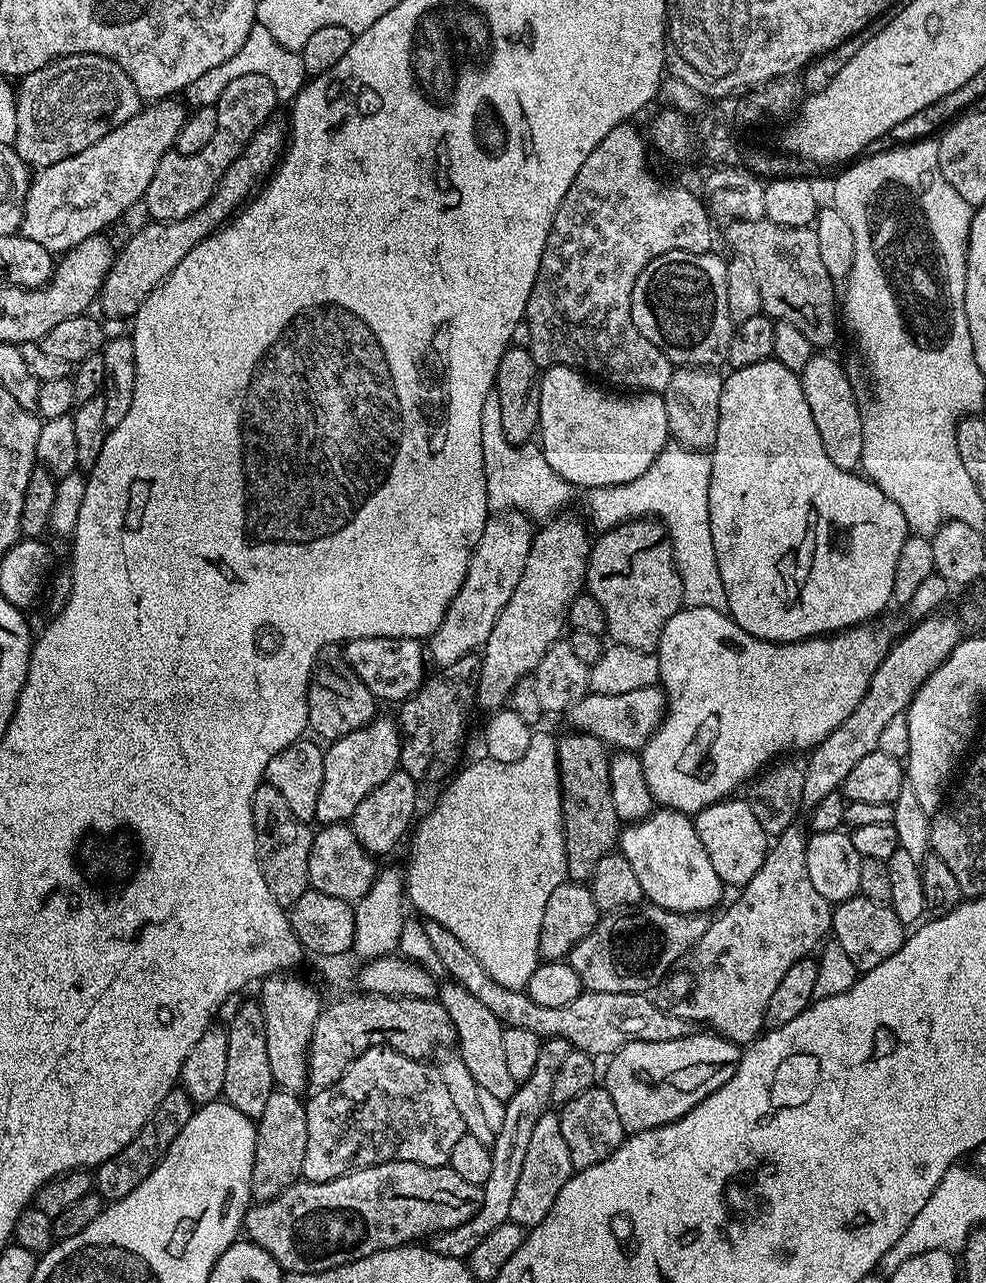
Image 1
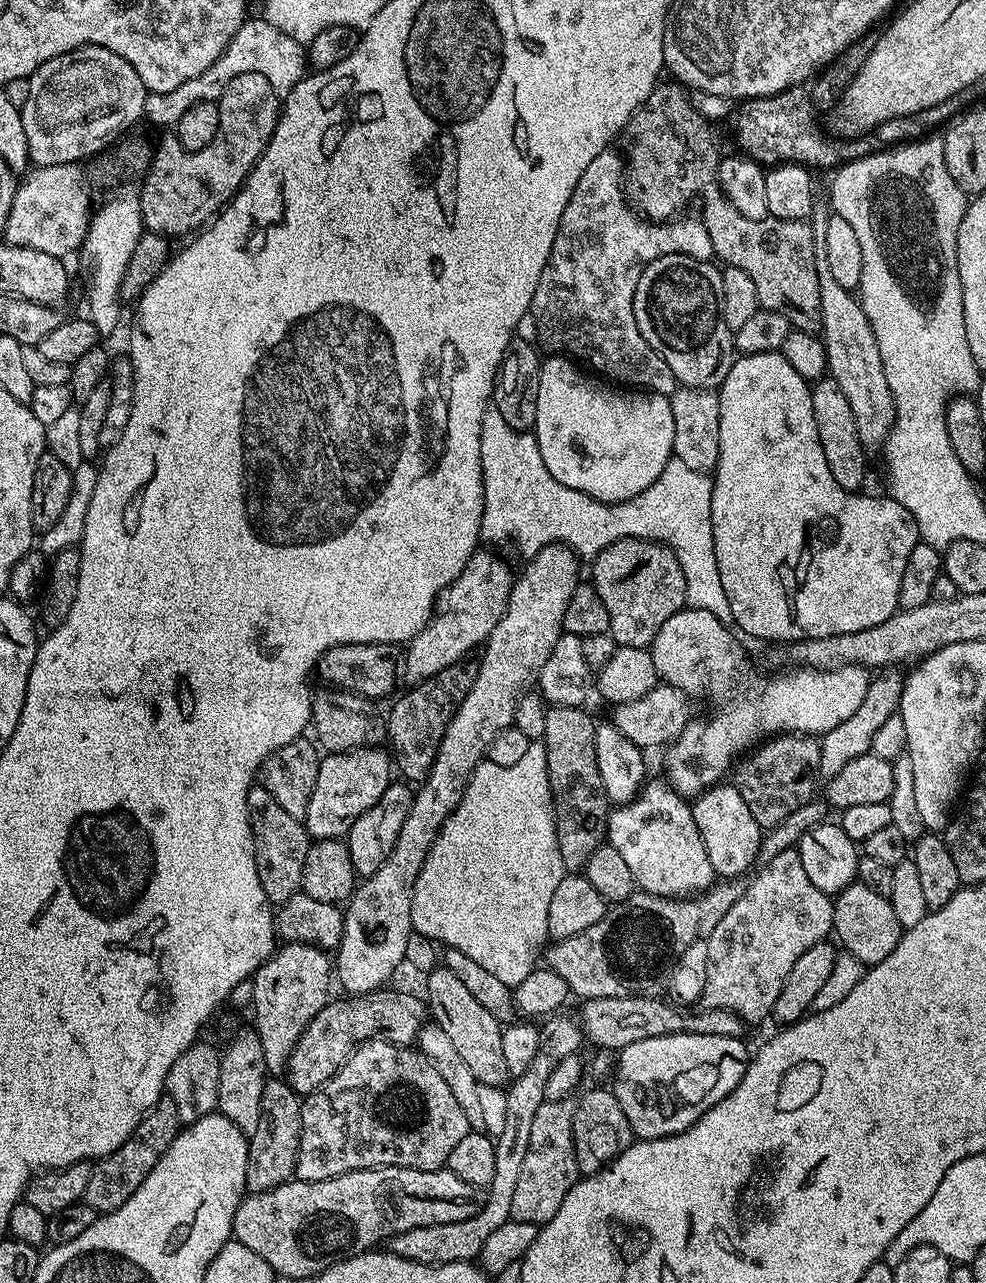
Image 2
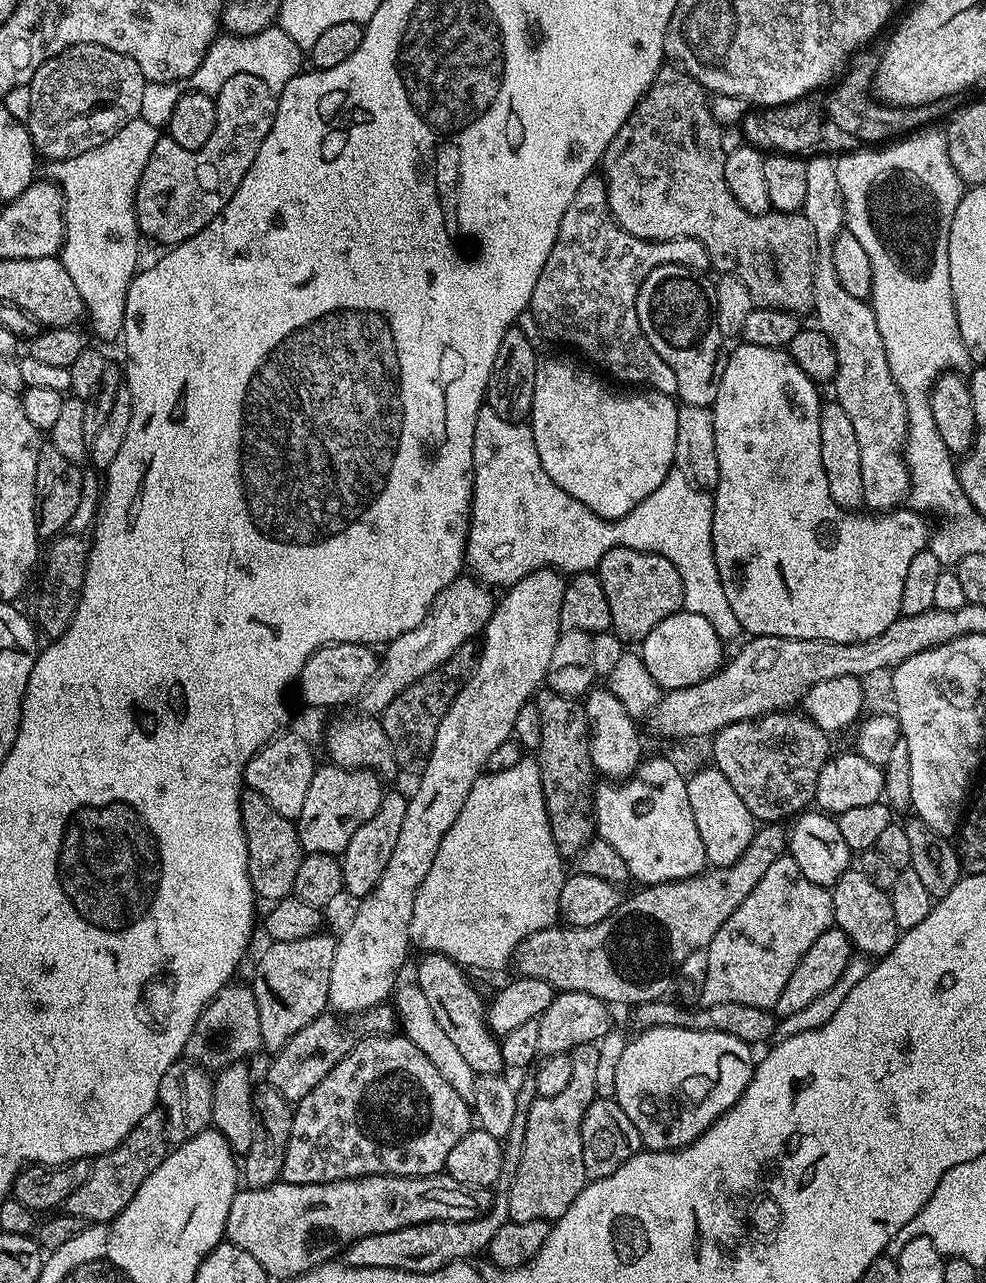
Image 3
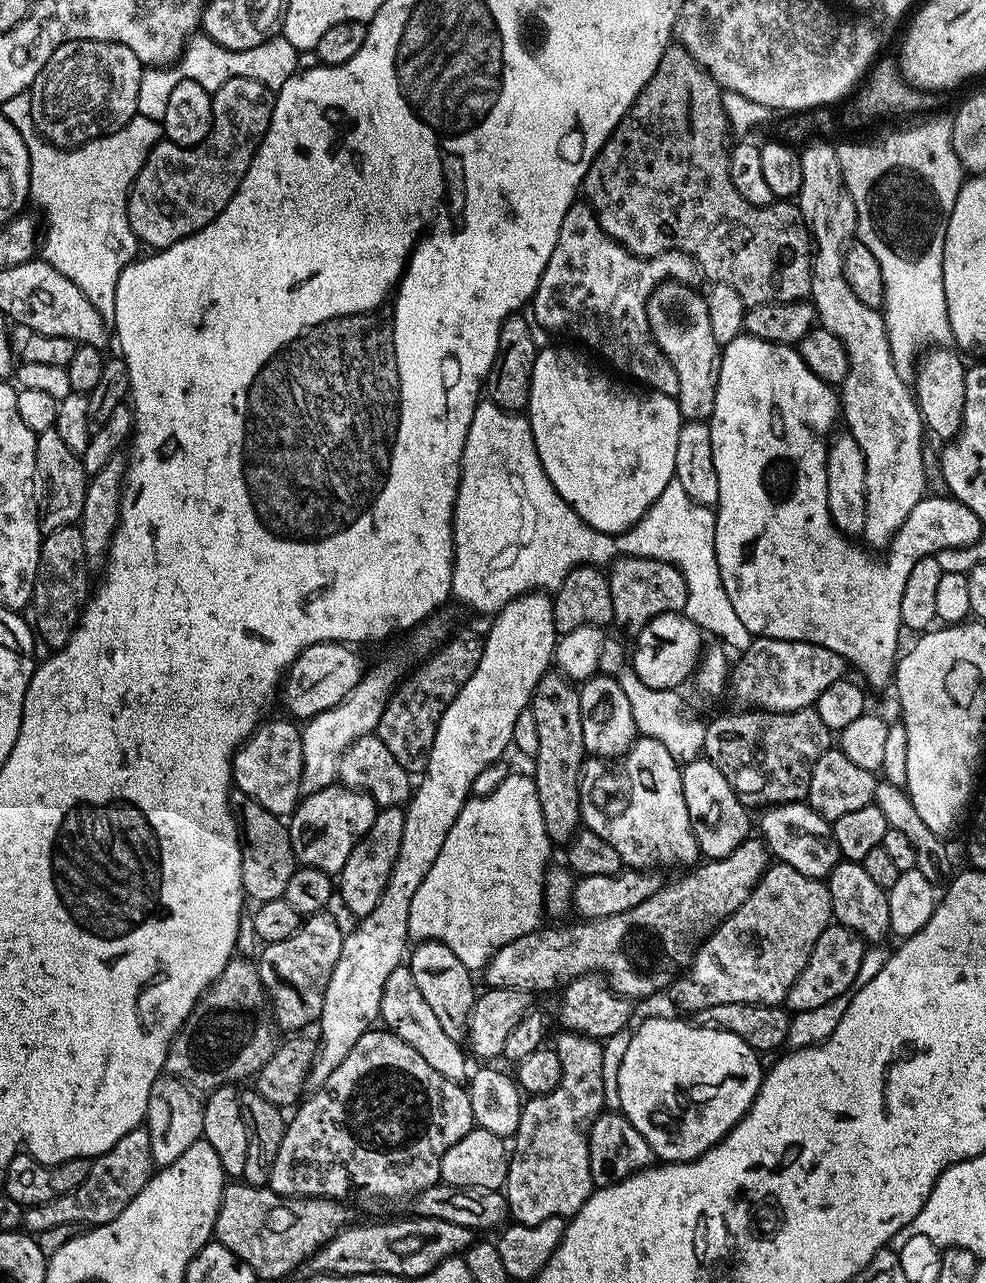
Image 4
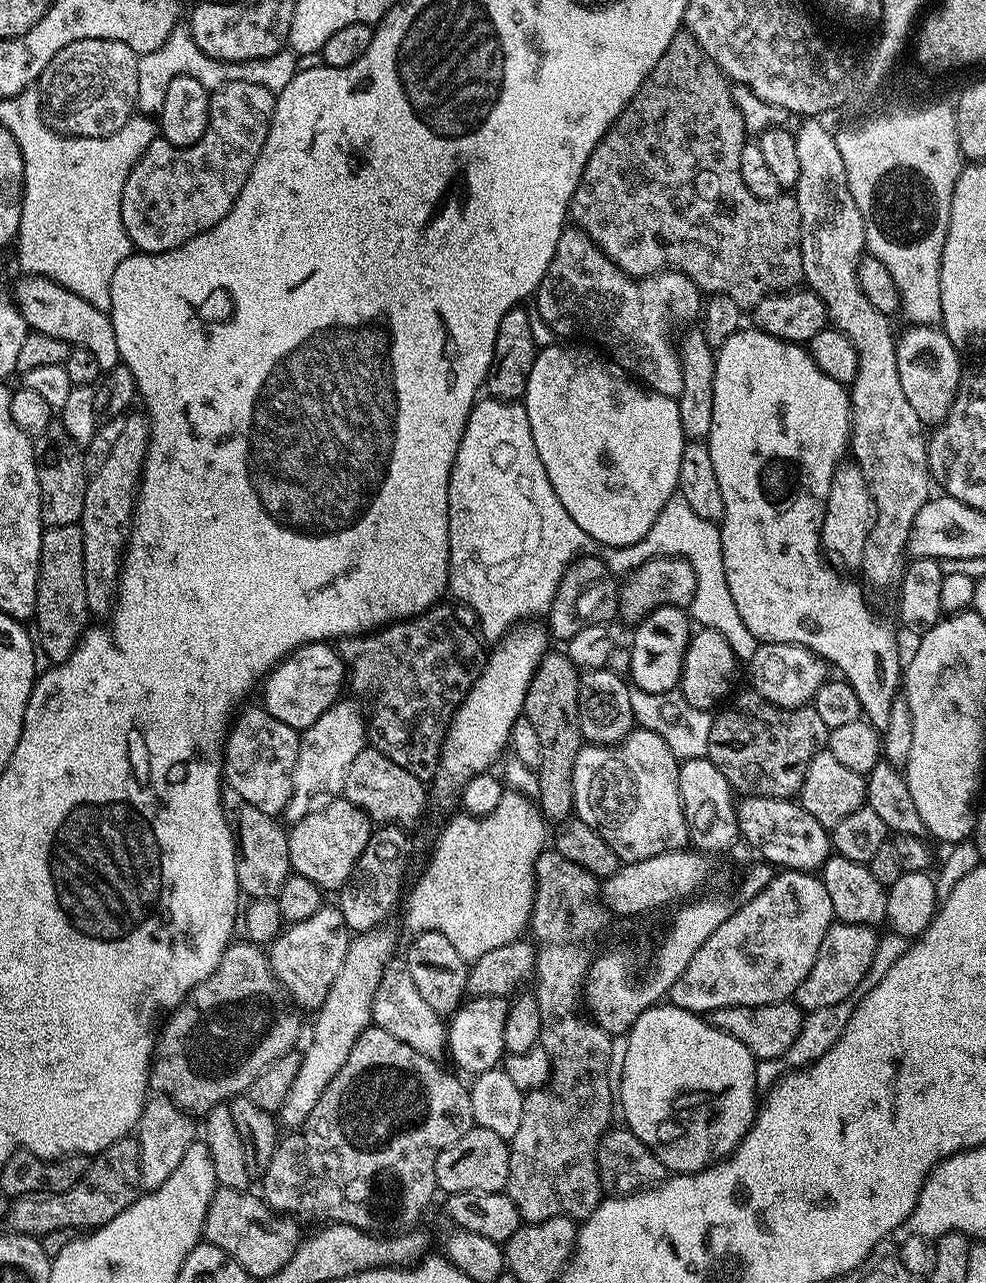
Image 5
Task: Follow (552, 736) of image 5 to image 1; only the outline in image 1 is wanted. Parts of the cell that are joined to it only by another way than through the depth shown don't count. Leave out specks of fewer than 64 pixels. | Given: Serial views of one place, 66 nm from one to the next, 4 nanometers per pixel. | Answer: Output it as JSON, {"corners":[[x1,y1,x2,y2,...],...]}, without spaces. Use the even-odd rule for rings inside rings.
{"corners":[[575,730,565,731,561,740,555,741,560,771,560,797,564,819,564,845,568,880,591,881,594,866,617,847,622,821,614,810,610,798,609,749,596,736]]}

